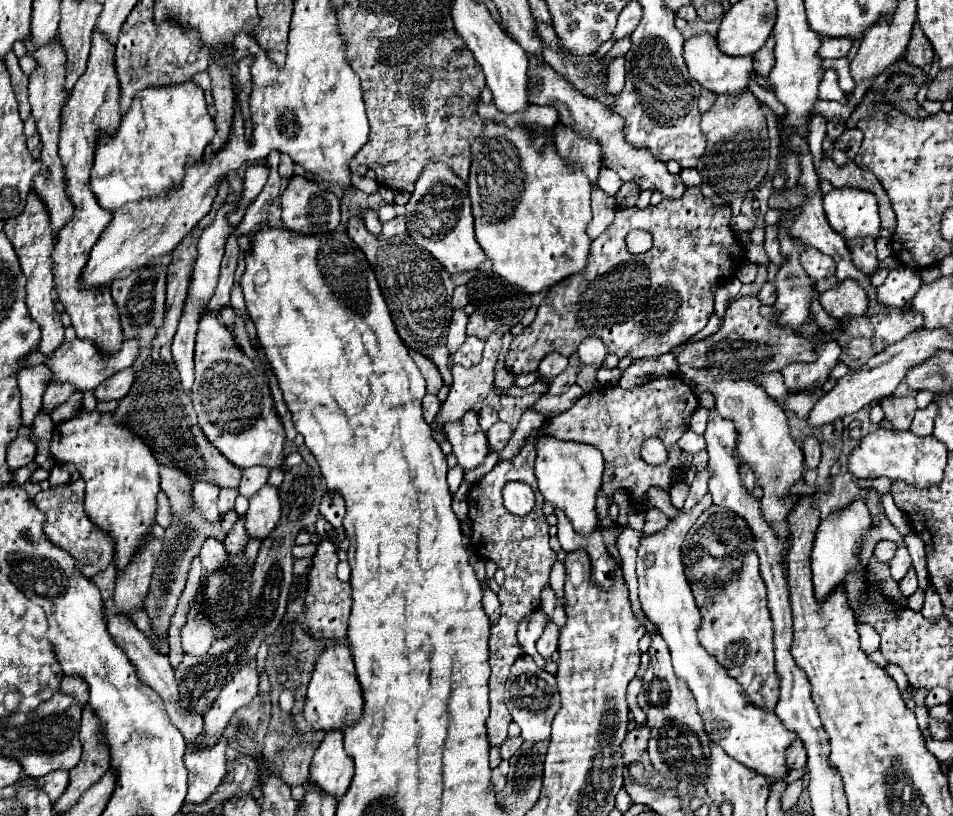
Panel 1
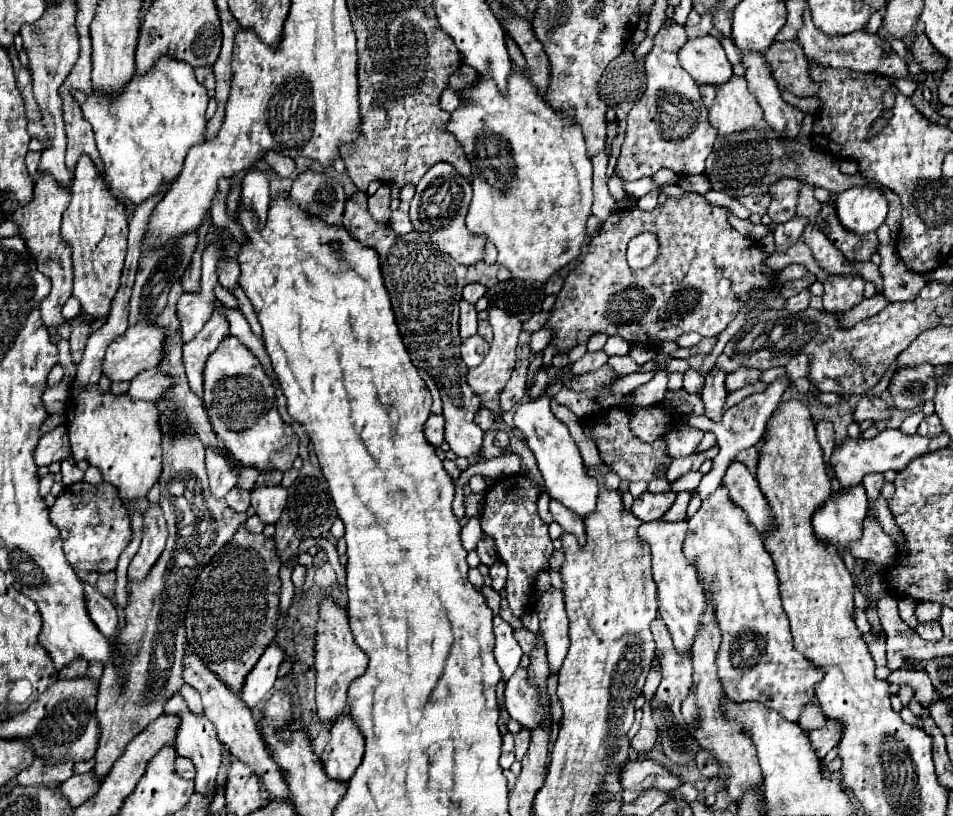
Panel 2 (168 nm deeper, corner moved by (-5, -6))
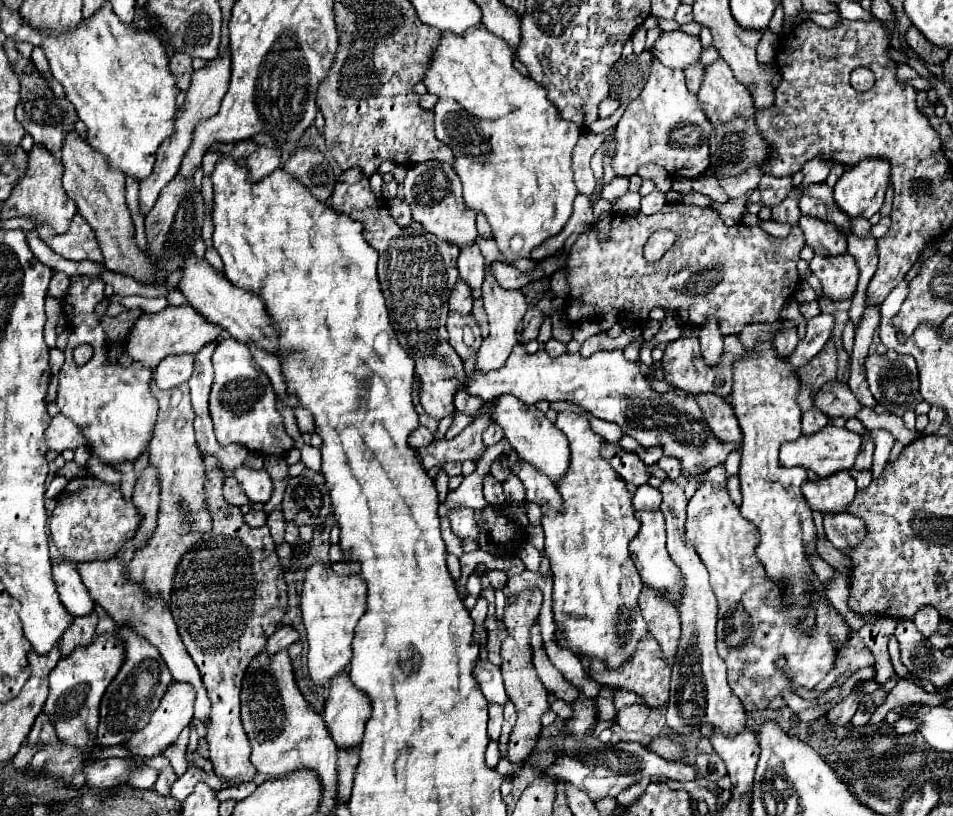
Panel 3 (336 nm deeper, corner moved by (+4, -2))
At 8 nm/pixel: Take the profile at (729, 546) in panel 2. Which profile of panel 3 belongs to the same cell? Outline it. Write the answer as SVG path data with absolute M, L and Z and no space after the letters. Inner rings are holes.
M723 464L709 468L707 480L689 500L685 538L709 570L711 588L719 602L717 650L727 664L729 688L743 702L745 710L765 710L783 692L797 694L797 688L813 690L833 668L837 652L847 642L849 626L823 598L815 598L815 630L803 636L793 628L789 614L783 610L779 590L775 590L775 584L753 554L755 530L751 530L751 524L727 494ZM779 658L785 660L781 668L777 666Z

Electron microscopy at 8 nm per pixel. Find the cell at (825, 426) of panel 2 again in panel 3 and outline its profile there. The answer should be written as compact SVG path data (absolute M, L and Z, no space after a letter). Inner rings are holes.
M815 408L815 410L809 410L803 414L801 424L803 424L803 434L811 436L811 434L819 432L823 426L827 426L827 416Z

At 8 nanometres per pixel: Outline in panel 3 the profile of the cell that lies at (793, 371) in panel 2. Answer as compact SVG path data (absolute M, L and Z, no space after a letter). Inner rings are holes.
M783 330L783 334L779 334L779 342L775 342L775 348L777 348L777 354L781 358L787 358L795 346L797 346L797 330Z

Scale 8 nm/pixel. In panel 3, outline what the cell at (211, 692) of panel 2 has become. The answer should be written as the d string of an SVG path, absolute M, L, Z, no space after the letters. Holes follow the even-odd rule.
M109 558L109 560L95 560L91 564L77 564L77 570L91 594L91 598L95 602L99 602L111 616L117 624L131 624L135 628L135 632L139 632L141 636L145 636L153 646L159 648L167 668L171 670L173 678L177 682L187 682L195 688L197 692L197 698L195 698L195 718L201 720L205 724L205 728L209 728L209 710L211 710L211 702L209 702L209 696L207 696L207 690L203 686L203 680L201 680L201 674L199 674L199 668L195 666L195 662L191 660L191 656L187 654L181 638L179 638L179 632L177 632L177 626L173 622L173 616L169 612L169 606L165 606L159 598L145 598L143 594L143 588L139 586L133 586L129 580L123 578L123 572L125 572L125 564L119 562L119 558Z

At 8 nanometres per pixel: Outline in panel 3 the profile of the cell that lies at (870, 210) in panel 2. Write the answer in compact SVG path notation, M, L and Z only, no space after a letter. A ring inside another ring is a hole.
M883 158L847 168L835 184L835 204L849 216L871 218L879 212L889 186L889 166Z

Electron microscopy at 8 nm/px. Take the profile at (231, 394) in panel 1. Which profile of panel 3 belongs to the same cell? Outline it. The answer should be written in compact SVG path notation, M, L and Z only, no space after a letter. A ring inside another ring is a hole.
M235 338L221 340L213 354L215 380L211 386L209 412L217 440L225 444L241 444L247 450L269 456L285 456L293 448L293 438L283 428L283 418L275 408L275 392L267 374L253 362L249 348Z

